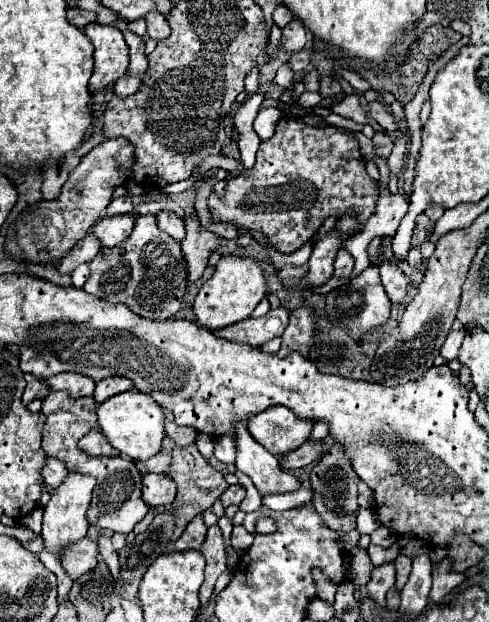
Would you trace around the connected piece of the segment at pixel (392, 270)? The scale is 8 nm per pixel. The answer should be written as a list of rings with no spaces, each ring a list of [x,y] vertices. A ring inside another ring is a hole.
[[[387,259],[381,261],[379,271],[381,271],[381,281],[383,281],[383,287],[385,287],[387,295],[389,295],[389,299],[393,303],[401,303],[401,299],[407,293],[409,277],[397,267],[395,261],[387,261]]]

